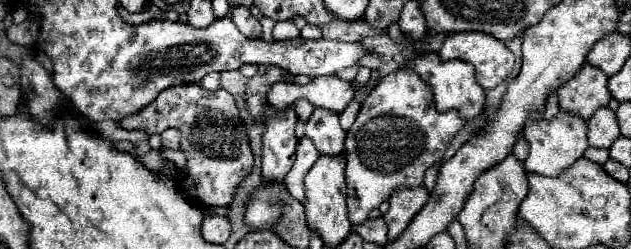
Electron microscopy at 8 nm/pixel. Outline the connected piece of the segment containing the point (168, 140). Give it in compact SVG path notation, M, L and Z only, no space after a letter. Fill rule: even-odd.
M169 128L161 134L163 138L163 148L169 148L169 150L181 150L181 132L177 128Z

